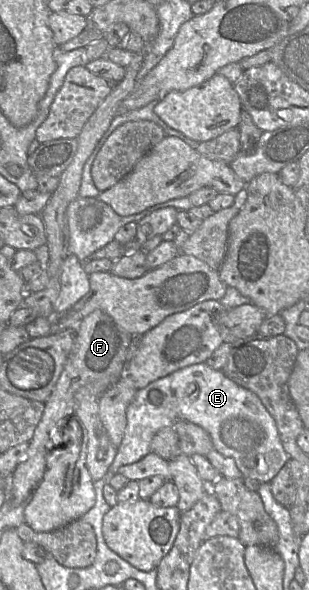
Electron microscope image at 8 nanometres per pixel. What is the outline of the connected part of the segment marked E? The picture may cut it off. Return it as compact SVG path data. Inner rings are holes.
M205 362L193 364L159 378L146 387L137 390L134 399L126 410L127 426L120 446L117 448L114 461L109 468L108 475L118 474L120 467L133 464L151 452L151 441L154 435L161 429L173 427L181 420L192 422L202 427L210 436L214 449L234 460L243 477L255 479L260 483L269 483L280 471L290 457L285 452L274 419L269 414L260 398L252 391L243 388L228 378L222 370L215 370ZM151 390L161 392L161 403L151 403L148 394ZM247 457L254 457L255 461L267 466L265 473L259 473L255 468L248 468L244 464Z

